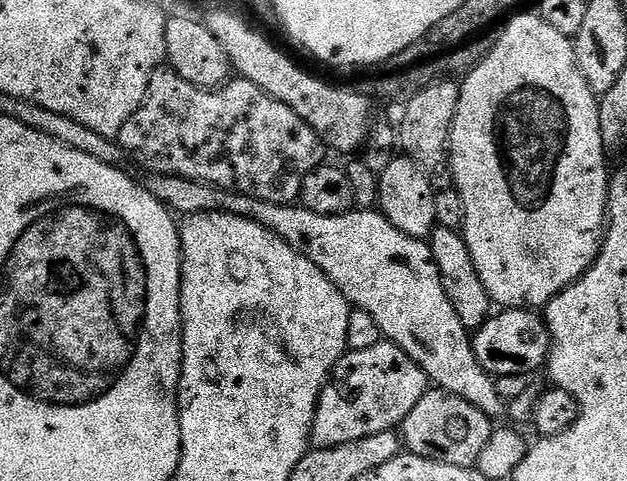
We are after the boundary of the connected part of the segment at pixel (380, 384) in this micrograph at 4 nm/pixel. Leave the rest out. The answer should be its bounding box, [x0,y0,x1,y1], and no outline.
[309,342,428,448]

